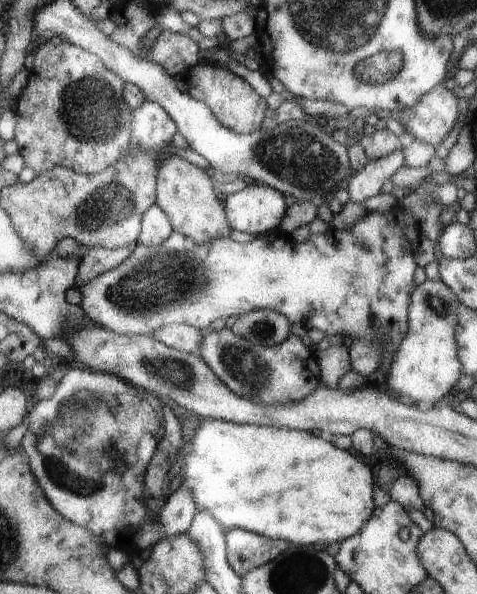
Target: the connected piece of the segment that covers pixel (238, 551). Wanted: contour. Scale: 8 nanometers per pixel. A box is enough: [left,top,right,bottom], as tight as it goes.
[224,528,288,578]

